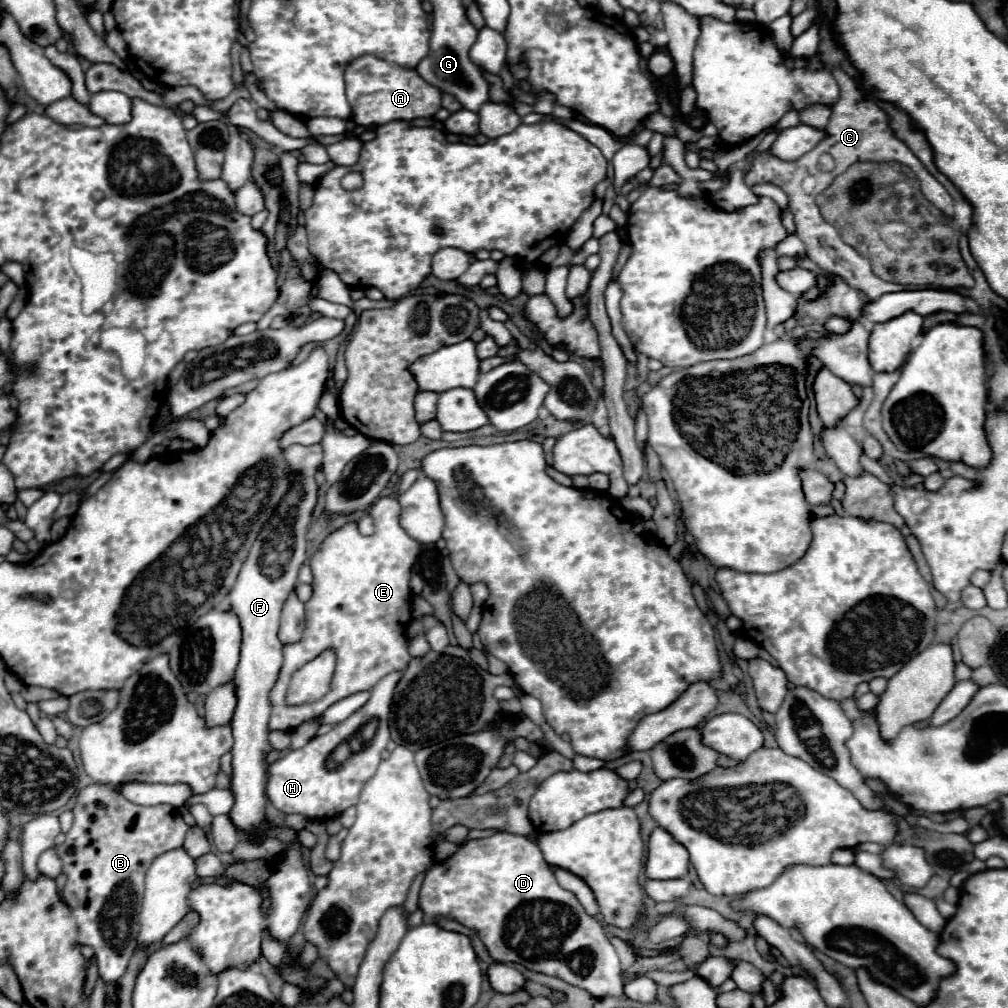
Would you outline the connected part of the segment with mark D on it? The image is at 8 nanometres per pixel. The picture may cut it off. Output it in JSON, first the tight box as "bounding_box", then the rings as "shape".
{"bounding_box":[419,832,623,998],"shape":[[[497,832],[489,838],[467,840],[461,844],[451,858],[433,864],[427,870],[419,892],[419,908],[423,910],[425,924],[433,924],[437,918],[455,918],[471,928],[495,962],[513,962],[533,972],[557,976],[567,984],[587,990],[595,998],[623,996],[621,964],[599,920],[587,916],[575,894],[557,884],[539,846],[525,836]]]}

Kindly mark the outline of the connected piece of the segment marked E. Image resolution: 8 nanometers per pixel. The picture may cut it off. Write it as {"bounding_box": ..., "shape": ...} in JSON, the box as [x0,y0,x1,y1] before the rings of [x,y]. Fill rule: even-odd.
{"bounding_box":[271,498,421,732],"shape":[[[379,498],[371,506],[371,516],[375,522],[375,532],[371,536],[363,536],[357,530],[357,522],[347,522],[331,532],[311,556],[313,594],[305,602],[305,632],[297,644],[283,648],[283,668],[271,692],[271,730],[289,732],[303,722],[317,720],[337,700],[371,690],[383,676],[405,670],[411,660],[405,636],[405,624],[411,620],[409,578],[421,548],[399,524],[397,498]],[[323,650],[333,650],[337,656],[329,692],[321,700],[309,704],[287,704],[285,696],[291,674],[315,660]]]}

